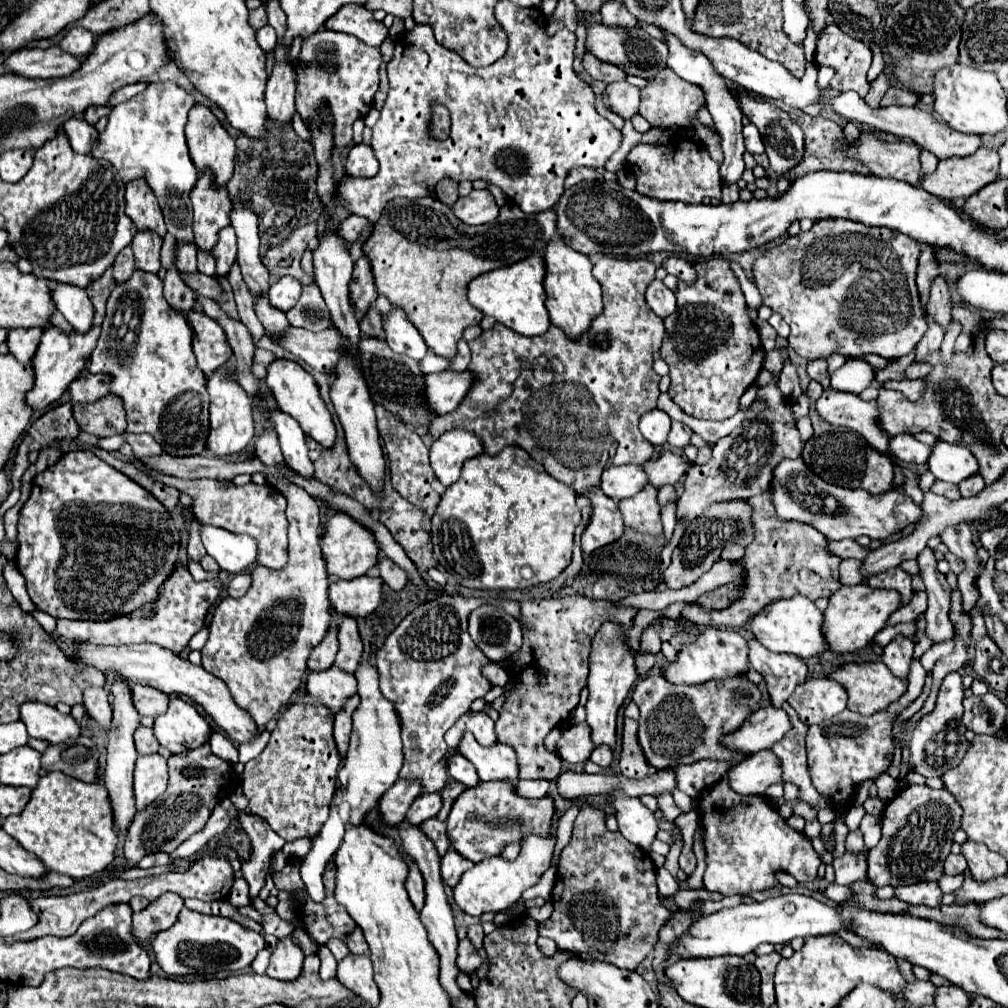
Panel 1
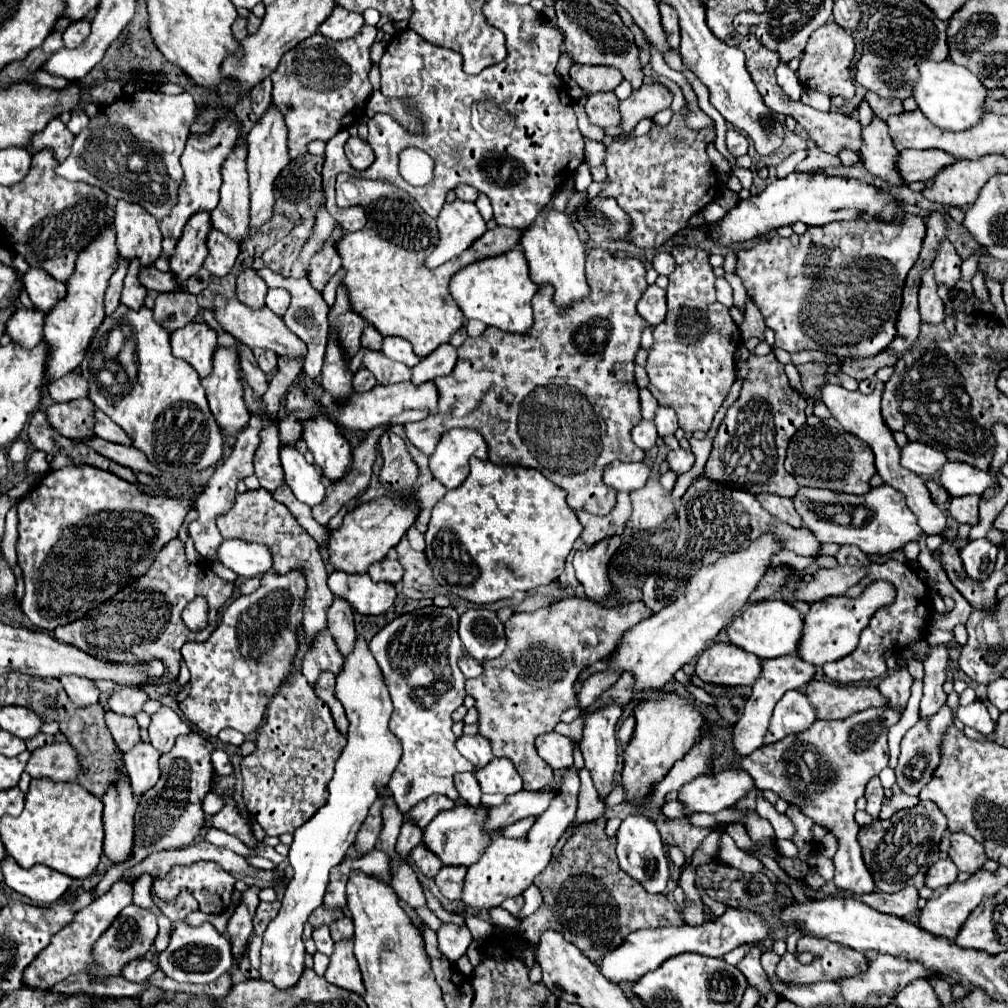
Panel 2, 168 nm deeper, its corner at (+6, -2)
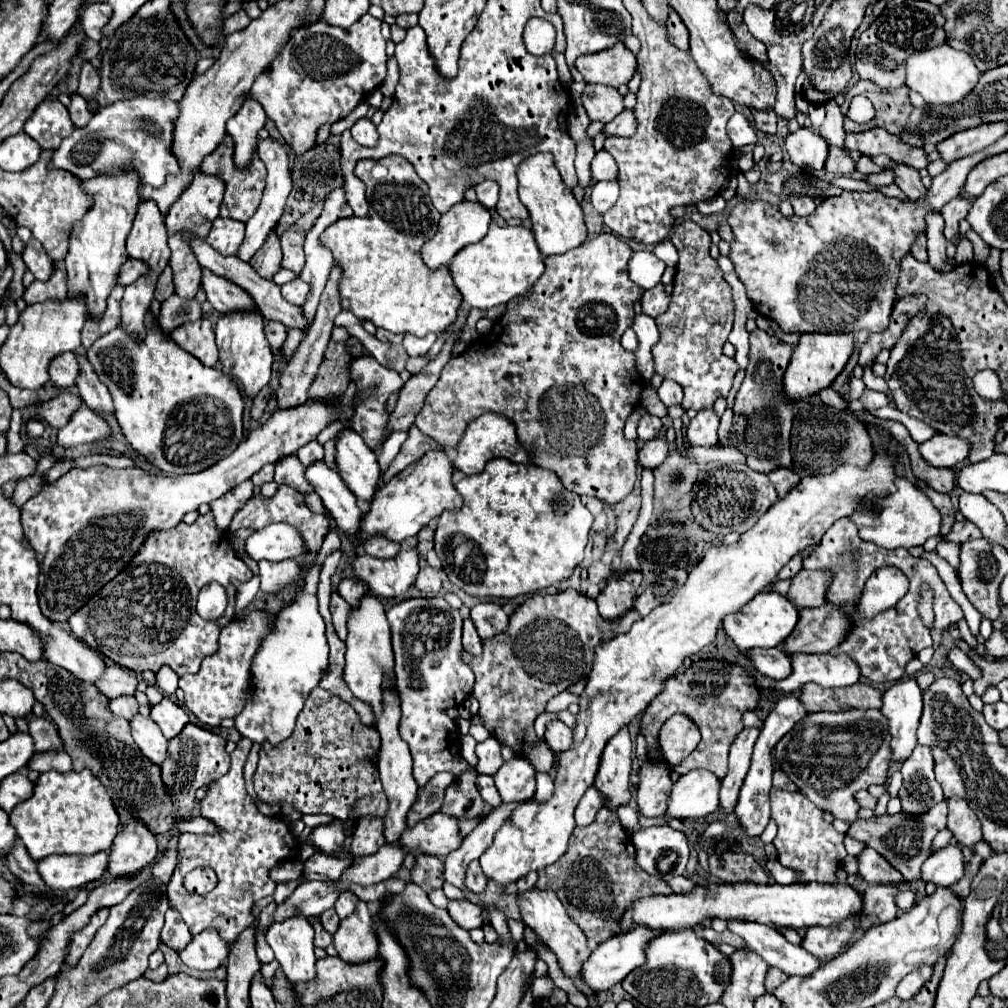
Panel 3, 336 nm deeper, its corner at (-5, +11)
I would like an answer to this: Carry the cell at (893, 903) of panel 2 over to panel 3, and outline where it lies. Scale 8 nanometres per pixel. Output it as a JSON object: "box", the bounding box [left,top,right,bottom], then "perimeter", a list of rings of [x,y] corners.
{"box":[859,885,899,929],"perimeter":[[[869,885],[863,893],[865,907],[863,917],[859,919],[861,929],[869,929],[873,925],[895,919],[899,913],[899,907],[895,903],[897,893],[899,893],[897,885]]]}

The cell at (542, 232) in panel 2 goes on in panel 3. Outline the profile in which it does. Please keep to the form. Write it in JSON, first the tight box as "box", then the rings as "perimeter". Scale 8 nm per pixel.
{"box":[519,153,587,255],"perimeter":[[[539,153],[527,157],[519,165],[519,199],[529,209],[531,223],[533,223],[533,235],[537,239],[539,251],[549,255],[559,255],[565,251],[571,251],[579,247],[587,239],[587,225],[585,225],[585,213],[571,193],[561,181],[561,175],[553,163],[551,153]]]}

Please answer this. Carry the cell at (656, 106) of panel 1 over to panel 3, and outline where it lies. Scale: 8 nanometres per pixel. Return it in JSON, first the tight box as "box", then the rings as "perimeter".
{"box":[605,109,637,137],"perimeter":[[[625,109],[623,113],[619,113],[619,117],[615,117],[611,123],[605,125],[605,133],[611,135],[621,135],[621,137],[631,137],[635,133],[637,125],[635,125],[635,113],[633,109]]]}

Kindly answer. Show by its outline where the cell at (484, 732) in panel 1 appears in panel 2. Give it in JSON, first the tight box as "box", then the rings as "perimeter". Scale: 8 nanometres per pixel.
{"box":[456,734,494,768],"perimeter":[[[462,734],[462,738],[456,740],[456,748],[476,768],[484,768],[494,758],[492,756],[492,748],[488,746],[488,740],[486,738],[480,738],[480,734],[474,734],[474,736]]]}

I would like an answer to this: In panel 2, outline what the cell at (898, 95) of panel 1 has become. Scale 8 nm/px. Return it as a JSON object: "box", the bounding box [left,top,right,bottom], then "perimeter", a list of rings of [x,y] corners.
{"box":[864,92,904,120],"perimeter":[[[866,92],[864,100],[870,104],[874,114],[882,120],[888,120],[888,116],[892,116],[892,114],[902,114],[904,112],[902,110],[902,100],[896,100],[896,98],[880,98],[878,94]]]}

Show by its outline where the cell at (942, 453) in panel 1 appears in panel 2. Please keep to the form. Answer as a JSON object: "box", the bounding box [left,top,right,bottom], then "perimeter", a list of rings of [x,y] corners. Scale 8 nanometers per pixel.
{"box":[940,462,998,496],"perimeter":[[[946,462],[940,476],[942,486],[950,496],[982,496],[988,488],[994,488],[998,480],[984,470],[976,470],[964,462]]]}

